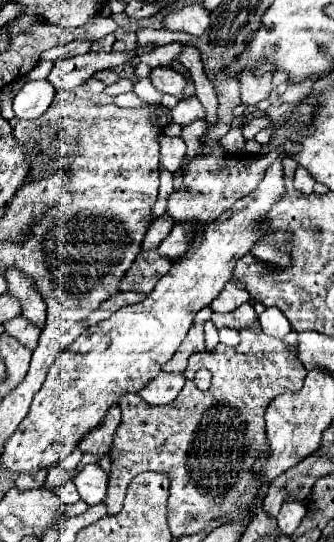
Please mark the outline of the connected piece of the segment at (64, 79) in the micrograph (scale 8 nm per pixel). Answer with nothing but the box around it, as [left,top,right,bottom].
[49,46,151,90]

